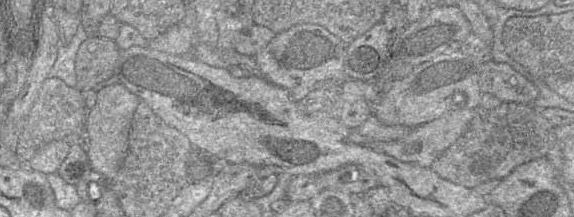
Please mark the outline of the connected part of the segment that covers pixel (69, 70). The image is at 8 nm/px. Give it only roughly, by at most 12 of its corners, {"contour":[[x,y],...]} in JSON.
{"contour":[[81,25],[59,48],[47,78],[76,88],[76,56],[90,35]]}

